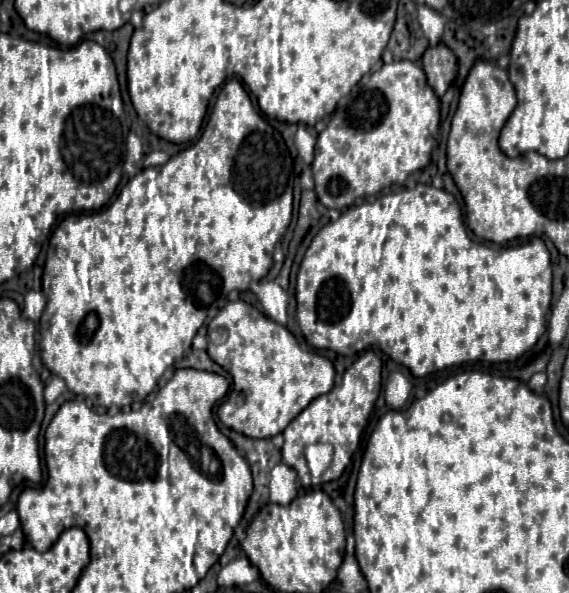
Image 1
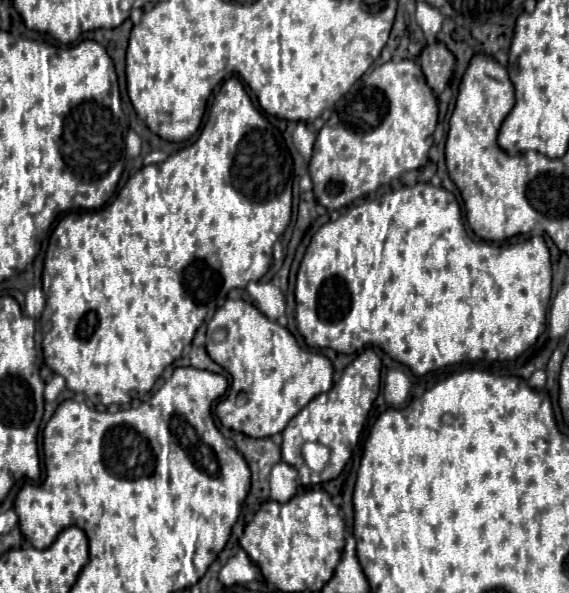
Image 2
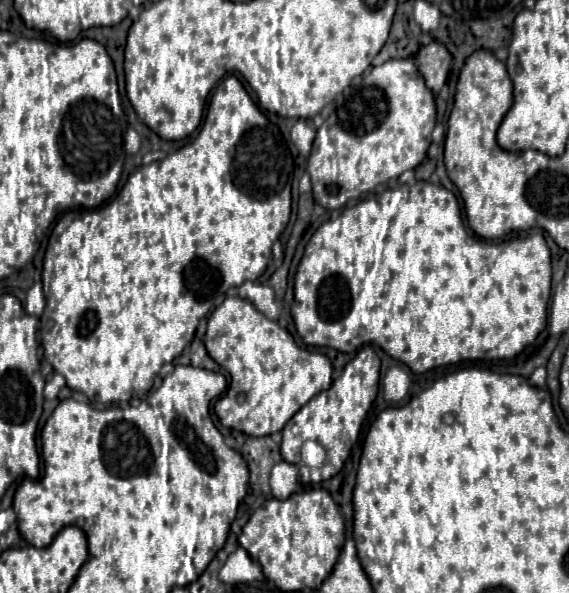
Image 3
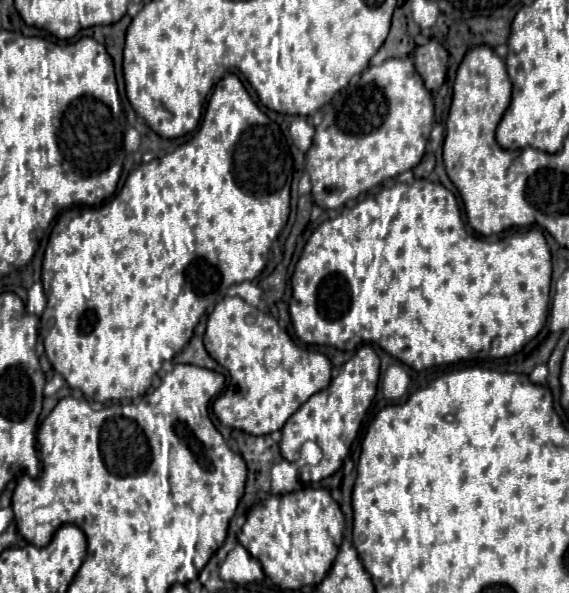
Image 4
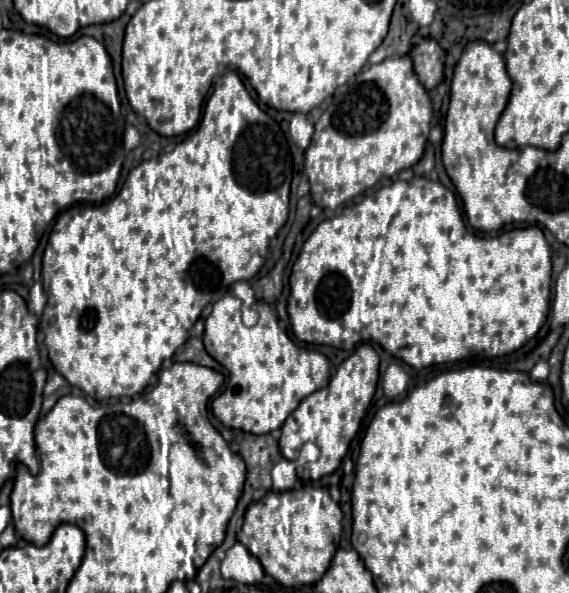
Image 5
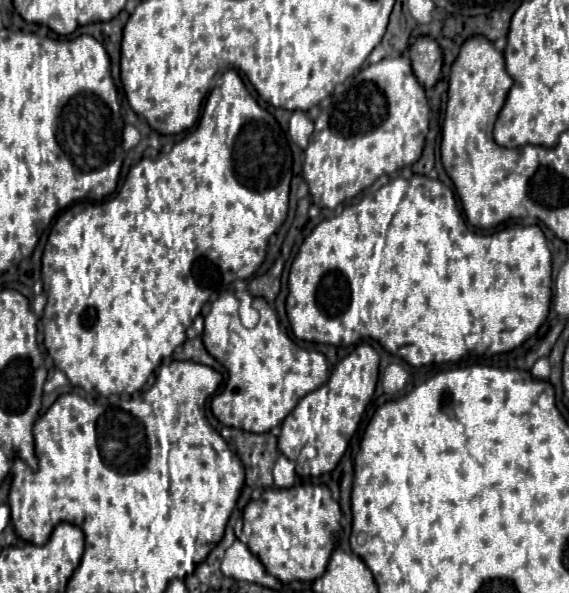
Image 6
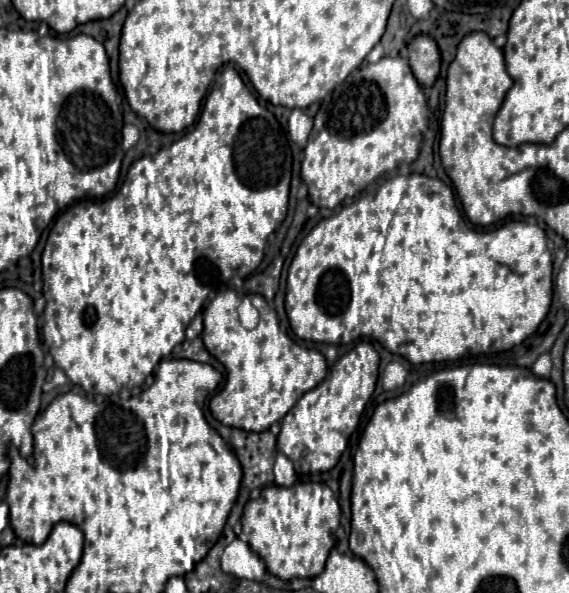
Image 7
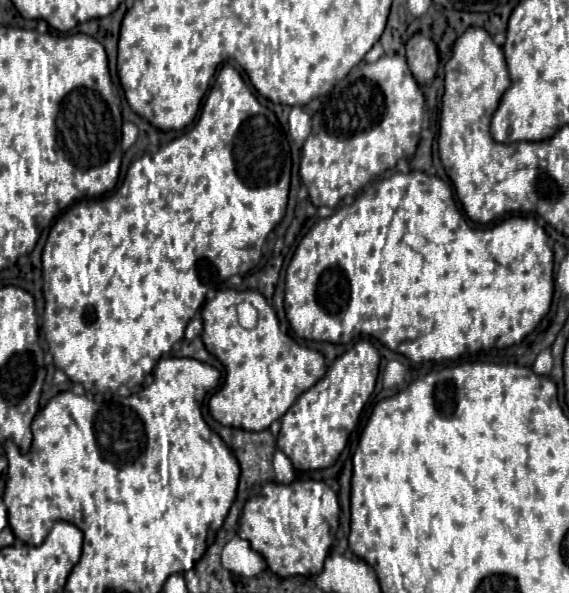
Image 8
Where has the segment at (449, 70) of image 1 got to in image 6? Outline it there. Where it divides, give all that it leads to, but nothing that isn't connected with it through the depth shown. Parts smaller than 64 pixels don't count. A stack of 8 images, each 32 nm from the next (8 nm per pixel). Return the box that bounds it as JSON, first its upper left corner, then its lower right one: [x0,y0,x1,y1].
[410,36,442,88]

